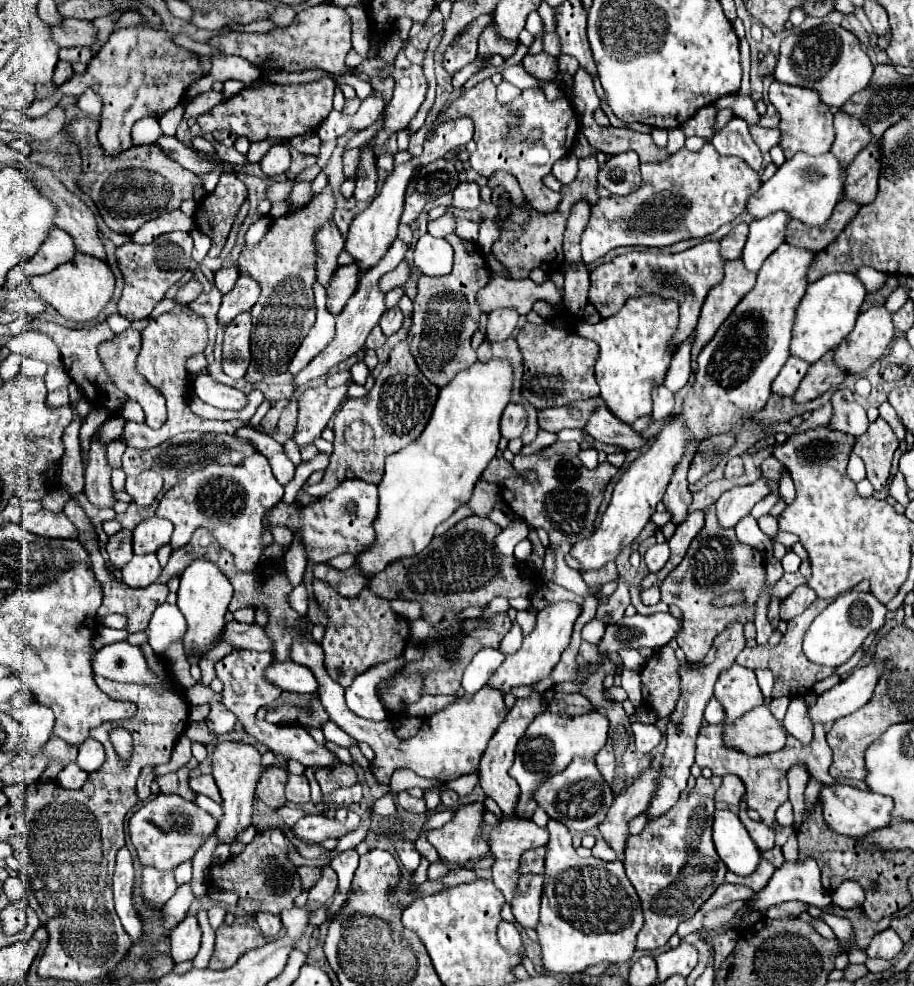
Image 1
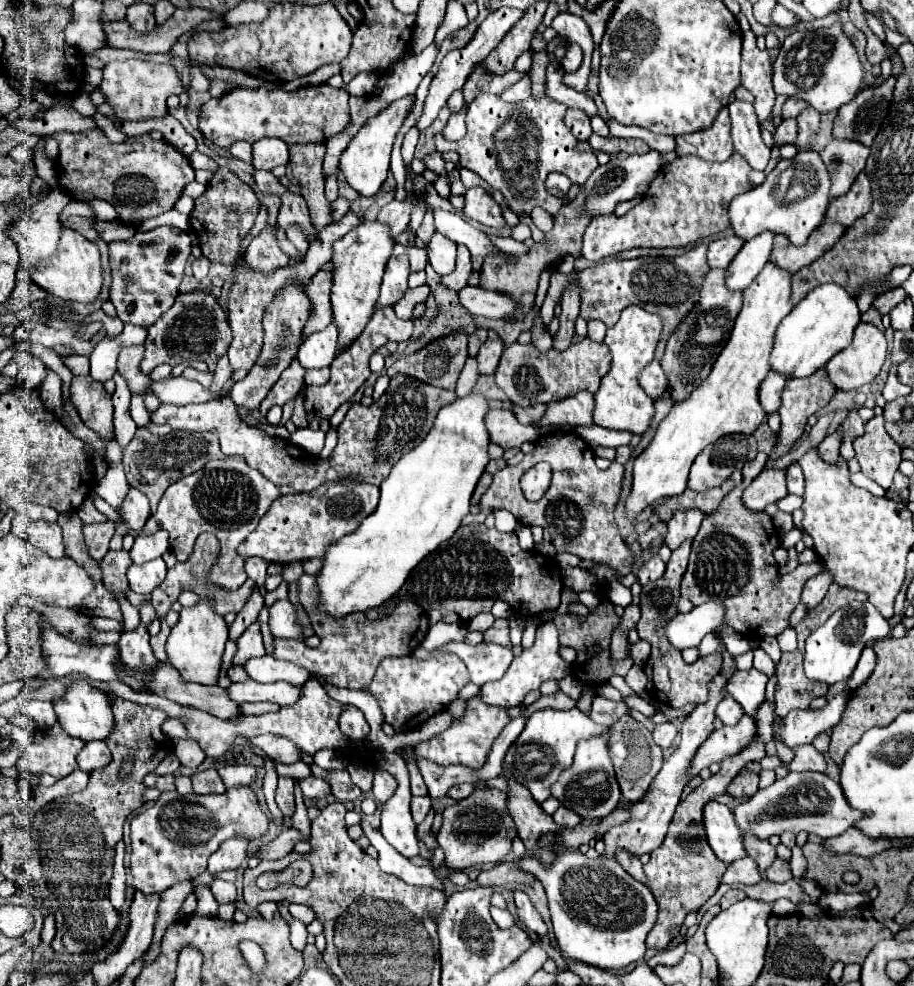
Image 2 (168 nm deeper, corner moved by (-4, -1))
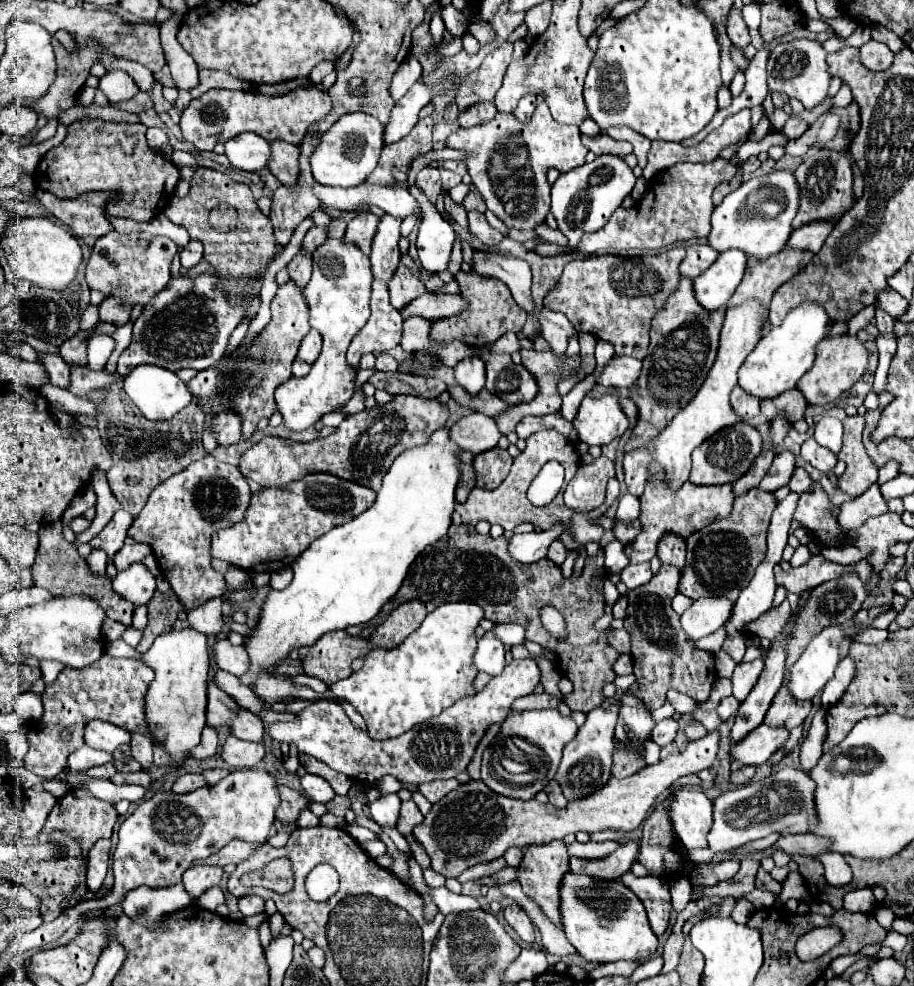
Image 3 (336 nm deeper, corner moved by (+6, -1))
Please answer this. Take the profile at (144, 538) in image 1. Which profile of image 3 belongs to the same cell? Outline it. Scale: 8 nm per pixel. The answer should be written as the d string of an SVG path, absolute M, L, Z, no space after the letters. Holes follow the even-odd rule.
M127 543L113 559L115 563L115 569L117 571L125 571L131 563L137 563L141 561L145 555L151 553L151 547L145 545L145 543Z

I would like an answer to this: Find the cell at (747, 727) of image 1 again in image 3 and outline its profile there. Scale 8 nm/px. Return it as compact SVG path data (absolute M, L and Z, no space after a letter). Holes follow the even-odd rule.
M707 733L703 739L691 741L683 753L669 755L657 765L647 765L643 771L637 771L627 779L611 777L607 781L607 787L601 787L587 799L569 801L565 809L557 809L551 803L539 803L535 799L519 801L495 795L483 781L469 781L435 803L425 819L413 829L413 837L431 857L431 869L435 873L441 873L443 877L457 877L471 865L489 863L503 857L509 847L525 849L531 845L543 845L555 839L563 839L567 833L579 831L633 831L643 823L647 809L655 803L655 799L677 779L709 769L717 757L717 749L719 733Z

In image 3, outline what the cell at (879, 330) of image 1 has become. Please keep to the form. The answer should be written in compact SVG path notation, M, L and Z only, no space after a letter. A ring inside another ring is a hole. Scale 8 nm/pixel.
M849 335L827 337L817 347L815 367L811 367L811 371L807 371L803 379L799 379L797 389L803 393L807 405L827 405L835 401L841 393L849 391L853 383L861 379L865 369L867 369L867 349L857 337L849 337Z

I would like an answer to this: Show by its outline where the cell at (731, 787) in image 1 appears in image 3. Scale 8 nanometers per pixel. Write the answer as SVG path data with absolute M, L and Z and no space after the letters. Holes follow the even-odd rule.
M741 767L739 771L731 773L729 781L731 781L733 785L745 785L745 783L749 783L751 777L755 775L755 769L757 769L757 767Z

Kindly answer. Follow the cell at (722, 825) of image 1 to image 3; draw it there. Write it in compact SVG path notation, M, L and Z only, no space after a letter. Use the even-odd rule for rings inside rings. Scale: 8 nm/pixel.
M675 789L671 797L673 801L667 813L675 827L675 837L687 851L707 847L705 837L713 823L713 803L703 791Z

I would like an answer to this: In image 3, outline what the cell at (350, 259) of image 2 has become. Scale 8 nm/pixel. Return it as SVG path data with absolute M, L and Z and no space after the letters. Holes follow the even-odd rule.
M327 239L313 253L313 275L303 289L303 297L309 305L309 325L321 333L323 349L305 377L291 377L275 391L277 411L283 415L283 425L287 429L305 431L323 415L337 411L351 399L355 391L357 369L347 363L345 353L355 333L369 319L371 279L373 273L369 257L363 255L357 245L343 245L341 239Z

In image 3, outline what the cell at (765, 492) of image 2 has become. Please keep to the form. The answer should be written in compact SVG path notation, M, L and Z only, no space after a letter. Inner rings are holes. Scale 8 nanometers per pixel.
M791 451L777 453L775 461L773 461L773 467L763 477L759 489L763 489L763 491L777 491L779 487L789 483L793 471L795 471L795 455Z

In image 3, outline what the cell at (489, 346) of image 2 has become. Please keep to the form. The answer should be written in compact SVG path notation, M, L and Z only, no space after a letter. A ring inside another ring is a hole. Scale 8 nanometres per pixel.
M463 359L455 365L457 383L471 395L477 395L485 387L485 365L481 359Z

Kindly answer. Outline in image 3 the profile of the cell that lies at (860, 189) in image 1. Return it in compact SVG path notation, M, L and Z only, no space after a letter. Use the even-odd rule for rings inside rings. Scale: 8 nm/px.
M829 219L829 221L819 221L819 223L809 223L805 227L799 227L791 233L791 239L787 241L785 247L791 249L807 249L811 253L817 253L821 249L821 245L825 243L827 235L831 233L831 229L835 227L837 219Z

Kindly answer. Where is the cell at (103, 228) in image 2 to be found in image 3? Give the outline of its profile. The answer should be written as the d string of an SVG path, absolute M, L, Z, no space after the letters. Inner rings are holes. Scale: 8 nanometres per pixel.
M37 189L39 203L43 203L47 211L65 223L75 233L75 237L83 239L91 247L99 237L113 231L113 225L105 215L105 205L109 198L115 199L115 196L114 192L89 191L75 199L59 199L47 191Z

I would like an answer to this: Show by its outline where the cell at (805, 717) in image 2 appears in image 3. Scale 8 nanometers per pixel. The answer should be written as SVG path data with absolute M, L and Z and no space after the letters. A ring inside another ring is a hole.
M759 725L759 727L755 727L755 731L747 733L739 743L733 743L729 753L735 761L739 761L743 765L761 765L779 747L785 745L787 737L789 737L787 729Z

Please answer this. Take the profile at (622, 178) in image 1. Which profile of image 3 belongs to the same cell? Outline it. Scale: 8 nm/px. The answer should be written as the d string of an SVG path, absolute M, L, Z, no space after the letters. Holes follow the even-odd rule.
M599 155L593 163L561 173L551 185L551 213L557 219L559 231L569 239L569 245L575 247L583 233L599 231L609 221L611 213L619 209L623 199L633 191L635 181L631 167L615 155Z

